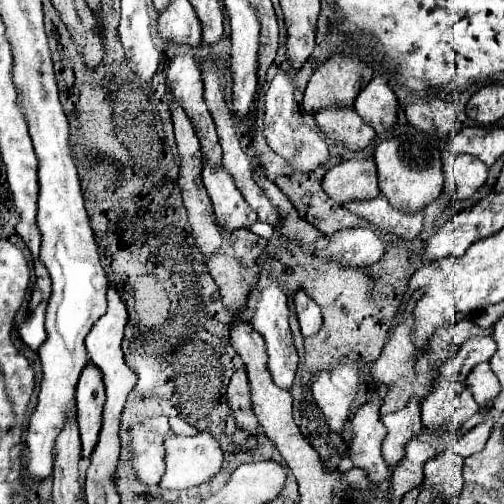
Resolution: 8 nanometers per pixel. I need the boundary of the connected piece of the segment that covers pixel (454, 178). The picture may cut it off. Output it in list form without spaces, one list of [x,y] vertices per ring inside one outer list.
[[[459,154],[455,158],[449,156],[449,160],[445,160],[443,164],[443,170],[445,180],[455,190],[457,200],[467,200],[485,186],[489,168],[475,156]]]

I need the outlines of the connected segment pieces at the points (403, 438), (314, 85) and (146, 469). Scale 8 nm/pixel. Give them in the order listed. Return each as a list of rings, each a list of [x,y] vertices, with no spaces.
[[[411,400],[403,410],[381,416],[381,422],[389,430],[383,440],[383,458],[391,468],[395,462],[399,462],[399,458],[403,458],[403,446],[407,446],[407,442],[415,438],[419,430],[423,430],[419,402]]]
[[[333,56],[325,64],[321,64],[311,76],[305,90],[305,98],[303,98],[303,108],[307,114],[317,114],[319,110],[331,108],[331,106],[351,108],[357,94],[369,84],[371,78],[373,78],[373,70],[365,66],[361,60],[351,58],[351,56]]]
[[[167,416],[149,418],[143,424],[131,426],[131,452],[133,452],[133,464],[135,474],[145,484],[157,484],[165,470],[165,446],[163,442],[171,436],[169,420]]]

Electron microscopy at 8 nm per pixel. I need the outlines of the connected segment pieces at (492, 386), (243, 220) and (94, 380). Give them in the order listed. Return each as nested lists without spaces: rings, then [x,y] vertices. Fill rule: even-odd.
[[[483,362],[475,366],[475,370],[471,370],[471,374],[467,376],[467,388],[473,392],[473,398],[477,404],[483,404],[495,398],[501,390],[499,380],[495,378],[489,362]]]
[[[205,160],[203,184],[213,202],[215,218],[217,218],[219,226],[227,228],[227,232],[249,228],[251,224],[257,222],[257,214],[247,206],[245,198],[241,196],[241,192],[235,186],[235,182],[223,168],[213,170]]]
[[[89,362],[83,368],[79,384],[77,384],[77,422],[81,430],[83,458],[89,458],[97,444],[103,402],[105,402],[103,374],[99,374],[99,368],[91,366]]]

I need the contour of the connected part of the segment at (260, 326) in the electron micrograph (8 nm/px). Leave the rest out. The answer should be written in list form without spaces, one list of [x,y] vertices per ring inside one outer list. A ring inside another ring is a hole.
[[[271,282],[271,286],[267,286],[267,290],[261,292],[255,316],[251,318],[251,324],[255,330],[259,330],[259,334],[263,334],[265,344],[267,344],[267,354],[269,354],[269,372],[273,376],[273,382],[279,388],[289,390],[295,378],[295,370],[297,370],[297,350],[293,346],[293,336],[289,330],[289,306],[287,306],[287,296],[283,294],[281,286],[277,282]]]

